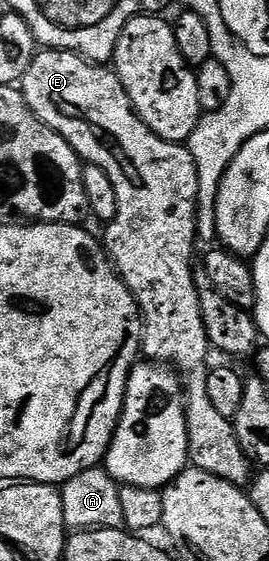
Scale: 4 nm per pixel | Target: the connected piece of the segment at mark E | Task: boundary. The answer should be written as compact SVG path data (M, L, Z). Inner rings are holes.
M39 50L22 74L20 90L28 109L32 109L37 119L44 121L48 129L60 133L60 137L72 145L79 159L100 165L116 188L116 215L111 223L105 224L104 250L138 306L142 320L141 354L159 365L169 365L180 376L186 405L189 462L204 473L212 473L229 483L245 484L252 475L252 460L234 436L232 420L224 417L224 413L216 413L208 398L206 354L211 354L212 348L194 284L194 243L198 239L198 218L194 214L198 208L198 182L196 161L192 161L189 146L169 143L152 133L135 113L117 73L109 66L91 63L75 51Z

